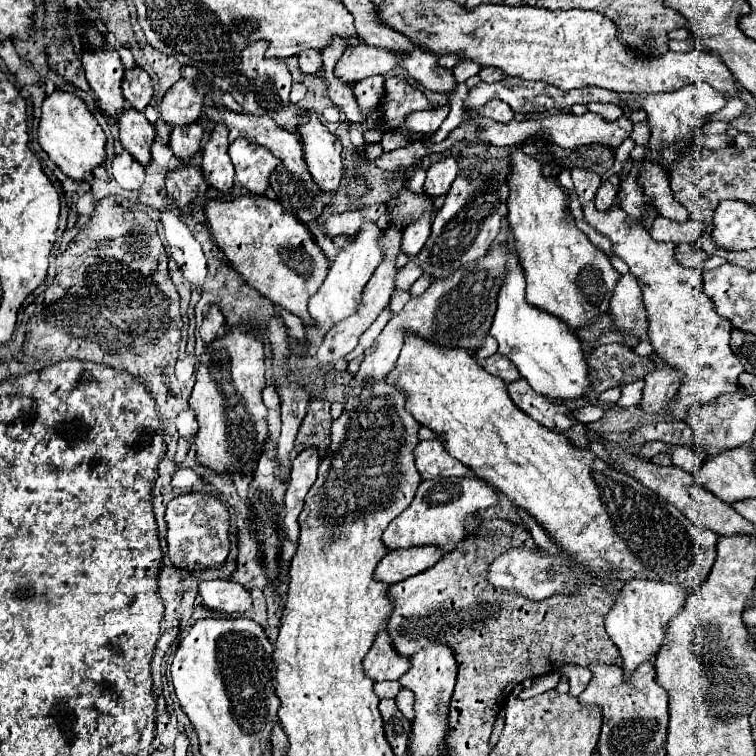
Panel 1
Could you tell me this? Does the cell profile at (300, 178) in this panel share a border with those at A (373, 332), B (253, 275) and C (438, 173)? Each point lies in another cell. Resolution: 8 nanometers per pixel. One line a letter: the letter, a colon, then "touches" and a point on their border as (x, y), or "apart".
A: apart
B: touches (278, 201)
C: apart

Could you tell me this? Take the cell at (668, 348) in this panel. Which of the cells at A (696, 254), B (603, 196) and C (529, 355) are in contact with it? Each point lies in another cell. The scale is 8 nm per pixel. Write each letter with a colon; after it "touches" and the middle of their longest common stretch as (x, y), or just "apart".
A: touches (682, 262)
B: touches (602, 210)
C: apart

